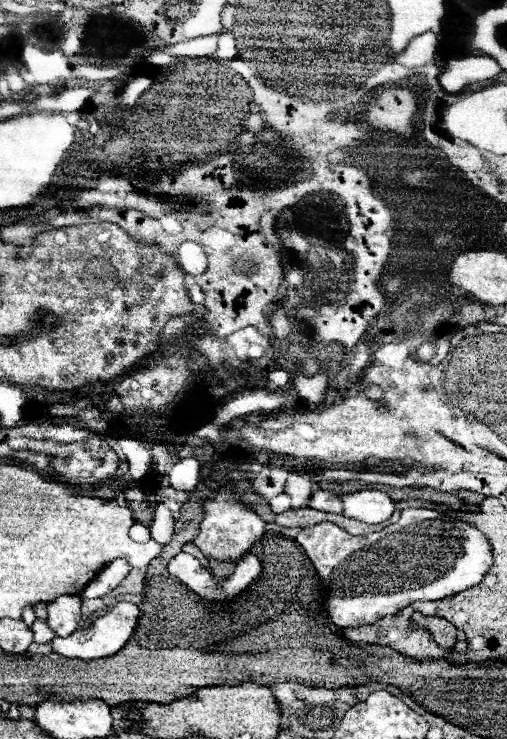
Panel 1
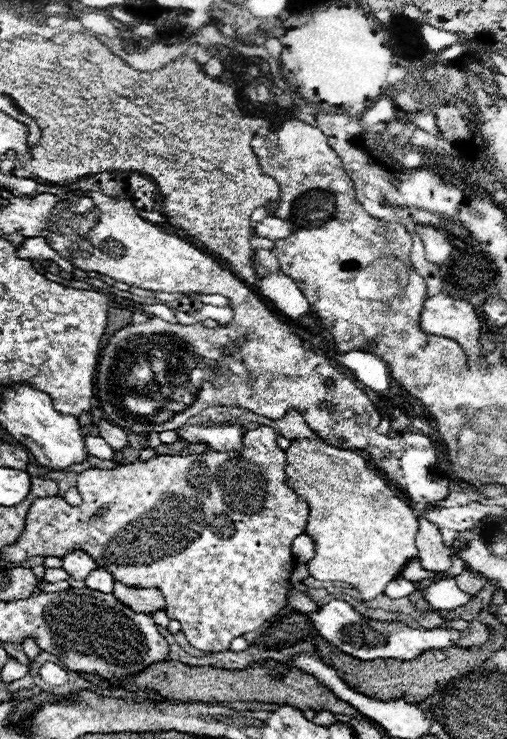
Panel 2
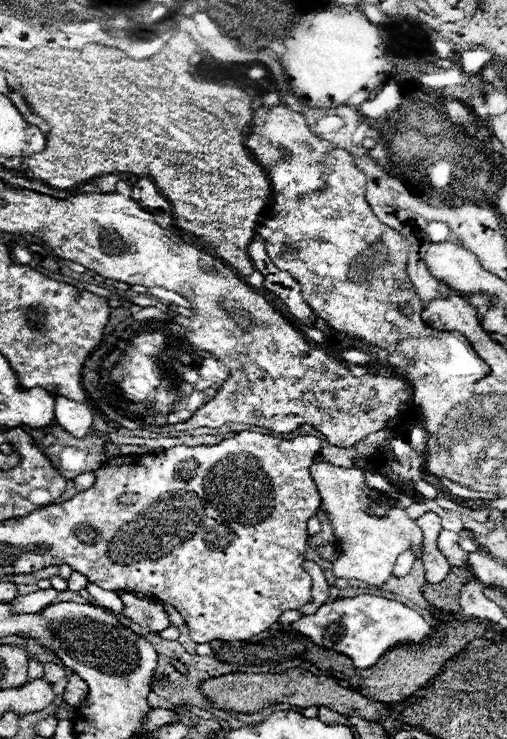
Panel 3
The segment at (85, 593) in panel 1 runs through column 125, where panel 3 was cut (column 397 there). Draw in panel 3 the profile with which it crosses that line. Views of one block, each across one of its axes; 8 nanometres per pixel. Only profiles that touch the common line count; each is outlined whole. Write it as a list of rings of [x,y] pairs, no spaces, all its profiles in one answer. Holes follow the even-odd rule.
[[[412,550],[406,551],[406,554],[402,554],[398,560],[396,560],[396,564],[394,564],[394,570],[392,570],[392,574],[396,576],[396,578],[402,578],[402,576],[406,576],[410,569],[412,568],[416,557]]]

